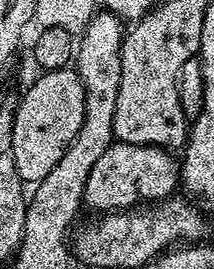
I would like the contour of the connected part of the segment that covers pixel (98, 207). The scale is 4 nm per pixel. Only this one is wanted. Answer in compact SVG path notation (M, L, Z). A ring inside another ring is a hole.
M113 141L110 149L98 157L90 177L86 177L83 206L95 213L122 211L137 205L158 203L173 194L181 182L180 167L171 150L154 145L130 145Z

